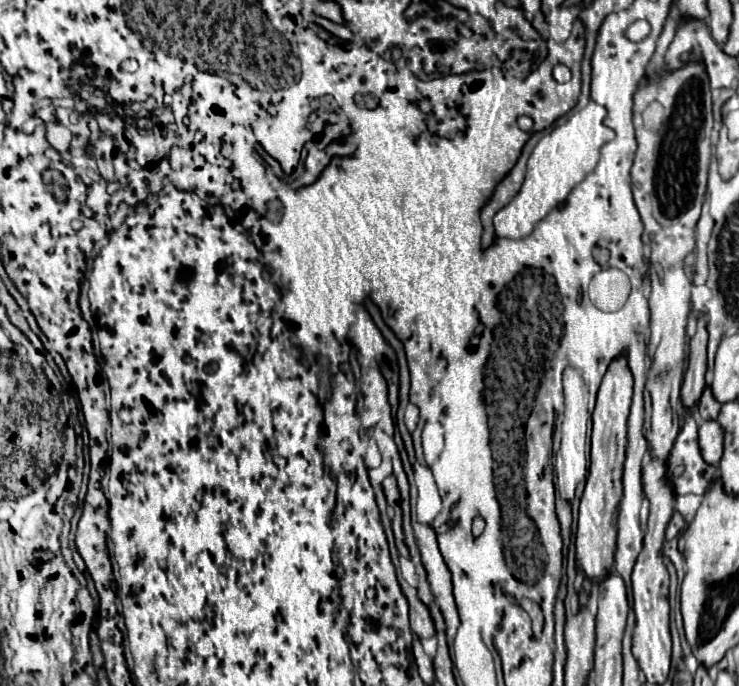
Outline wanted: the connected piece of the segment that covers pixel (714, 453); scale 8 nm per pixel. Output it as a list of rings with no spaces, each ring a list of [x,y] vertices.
[[[702,421],[700,425],[700,451],[706,463],[716,465],[722,459],[722,427],[718,421]]]

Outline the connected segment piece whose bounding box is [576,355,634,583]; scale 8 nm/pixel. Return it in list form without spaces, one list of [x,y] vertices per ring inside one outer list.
[[[626,355],[612,359],[608,371],[602,377],[596,407],[592,411],[592,461],[588,469],[586,489],[580,499],[576,555],[578,567],[590,581],[600,583],[602,575],[610,571],[616,551],[616,517],[618,503],[622,499],[622,465],[626,451],[626,421],[632,401],[632,373]]]

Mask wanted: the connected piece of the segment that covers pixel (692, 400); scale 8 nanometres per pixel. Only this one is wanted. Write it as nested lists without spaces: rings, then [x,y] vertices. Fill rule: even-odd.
[[[700,315],[696,319],[696,333],[694,337],[688,341],[688,369],[684,373],[684,381],[682,381],[682,391],[680,391],[680,399],[682,405],[692,411],[700,397],[702,391],[706,389],[706,345],[708,345],[708,331],[706,331],[706,321]]]

